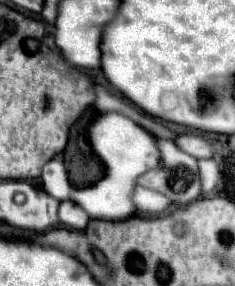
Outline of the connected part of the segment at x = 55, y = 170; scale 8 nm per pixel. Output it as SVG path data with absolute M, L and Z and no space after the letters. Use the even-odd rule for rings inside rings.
M106 113L96 117L88 127L88 141L94 149L94 153L104 161L106 175L102 181L98 181L92 187L86 189L74 189L68 183L68 173L64 169L62 161L48 161L42 169L42 187L48 195L52 195L58 201L74 201L79 204L92 219L108 219L108 221L120 221L136 213L136 205L132 201L132 193L136 187L138 175L144 175L146 171L160 165L160 149L158 139L146 131L144 127L136 125L132 119L128 119L122 113Z

